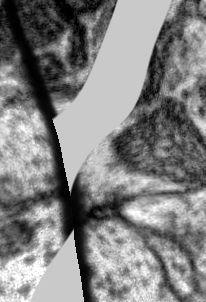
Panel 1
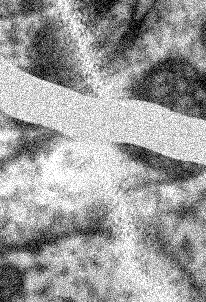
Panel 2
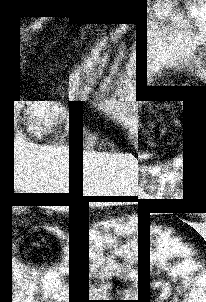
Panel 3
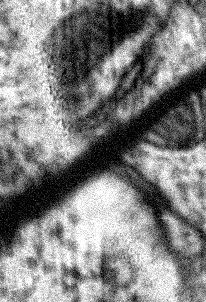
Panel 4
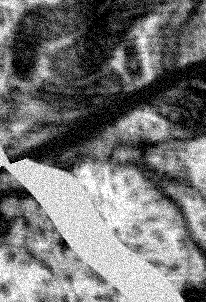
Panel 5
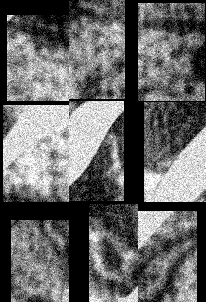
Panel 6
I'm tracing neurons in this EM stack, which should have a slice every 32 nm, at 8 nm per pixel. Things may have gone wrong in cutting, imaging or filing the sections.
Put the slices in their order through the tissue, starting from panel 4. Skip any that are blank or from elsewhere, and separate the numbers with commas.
4, 3, 2, 6, 5, 1

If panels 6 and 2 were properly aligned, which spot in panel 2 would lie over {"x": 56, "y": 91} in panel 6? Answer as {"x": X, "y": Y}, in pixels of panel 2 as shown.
{"x": 30, "y": 199}

